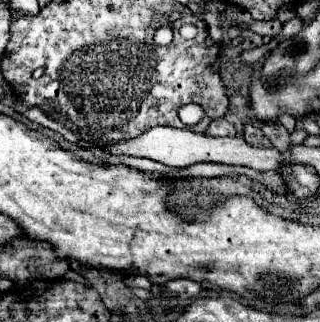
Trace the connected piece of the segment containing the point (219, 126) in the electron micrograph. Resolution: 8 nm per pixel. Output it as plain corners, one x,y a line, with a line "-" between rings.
216,119
216,121
208,127
206,133
212,135
212,137
216,137
216,135
236,135
234,127
232,127
226,119

